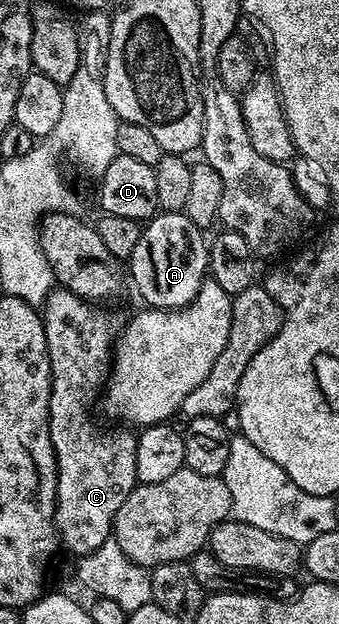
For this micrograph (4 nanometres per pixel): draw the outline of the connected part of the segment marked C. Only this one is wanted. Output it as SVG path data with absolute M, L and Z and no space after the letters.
M55 288L40 310L50 361L50 439L58 461L58 500L54 527L58 530L59 543L67 546L74 556L96 552L100 544L112 537L114 517L116 512L120 512L120 504L124 504L126 497L139 485L136 476L138 434L130 428L94 430L90 423L90 405L94 402L94 393L103 389L109 375L114 343L120 333L117 316L104 307L65 288Z

